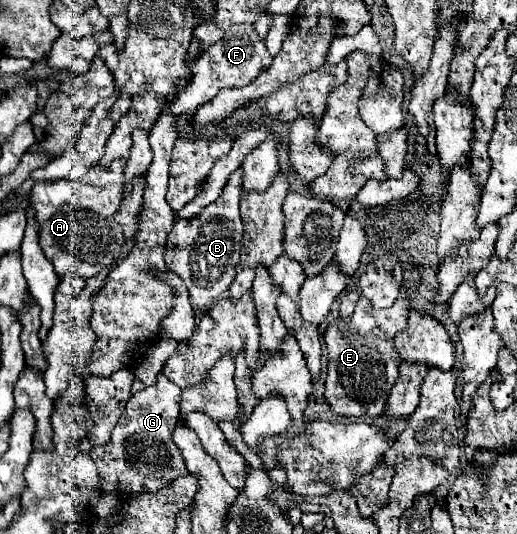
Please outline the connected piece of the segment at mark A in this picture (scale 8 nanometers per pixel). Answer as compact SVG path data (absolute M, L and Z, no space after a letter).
M123 162L111 166L93 166L79 180L57 180L53 184L37 182L29 194L29 206L35 210L39 224L39 246L53 264L59 278L79 274L83 280L97 276L117 260L125 246L123 228L115 222L115 214L123 202Z

